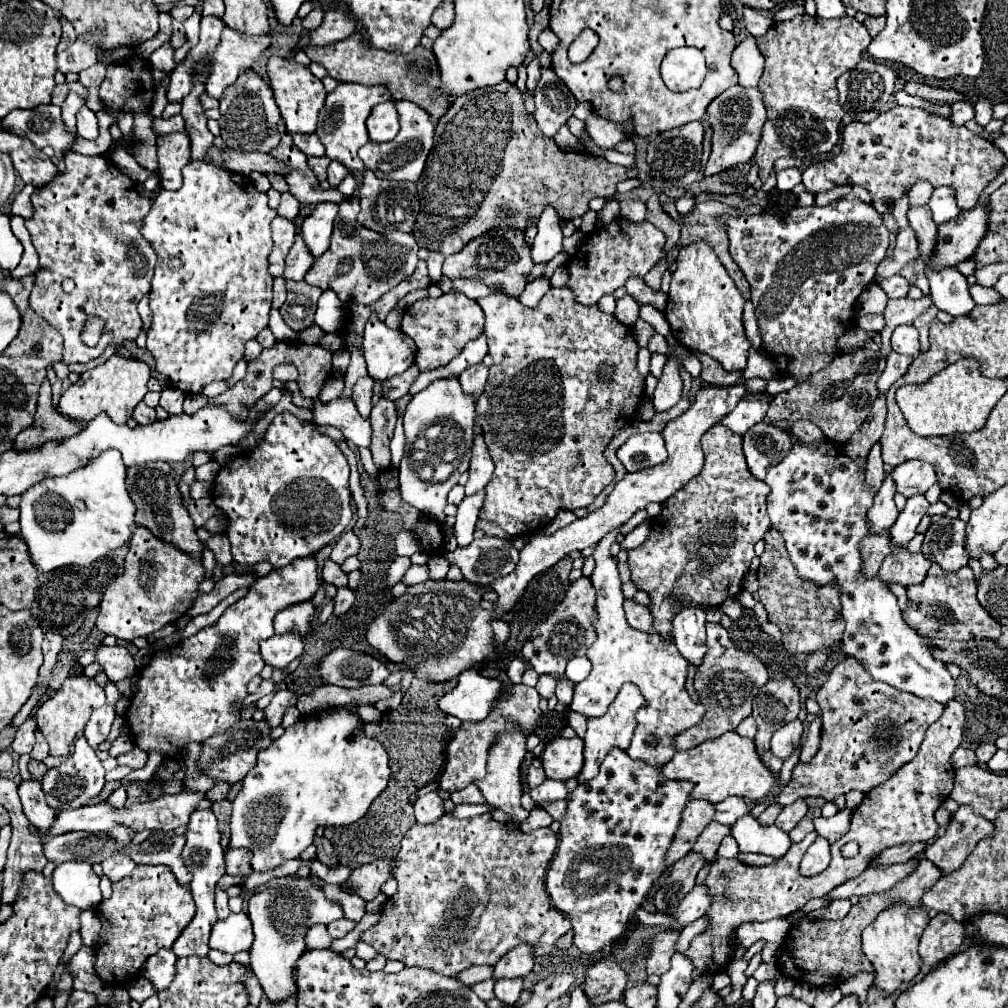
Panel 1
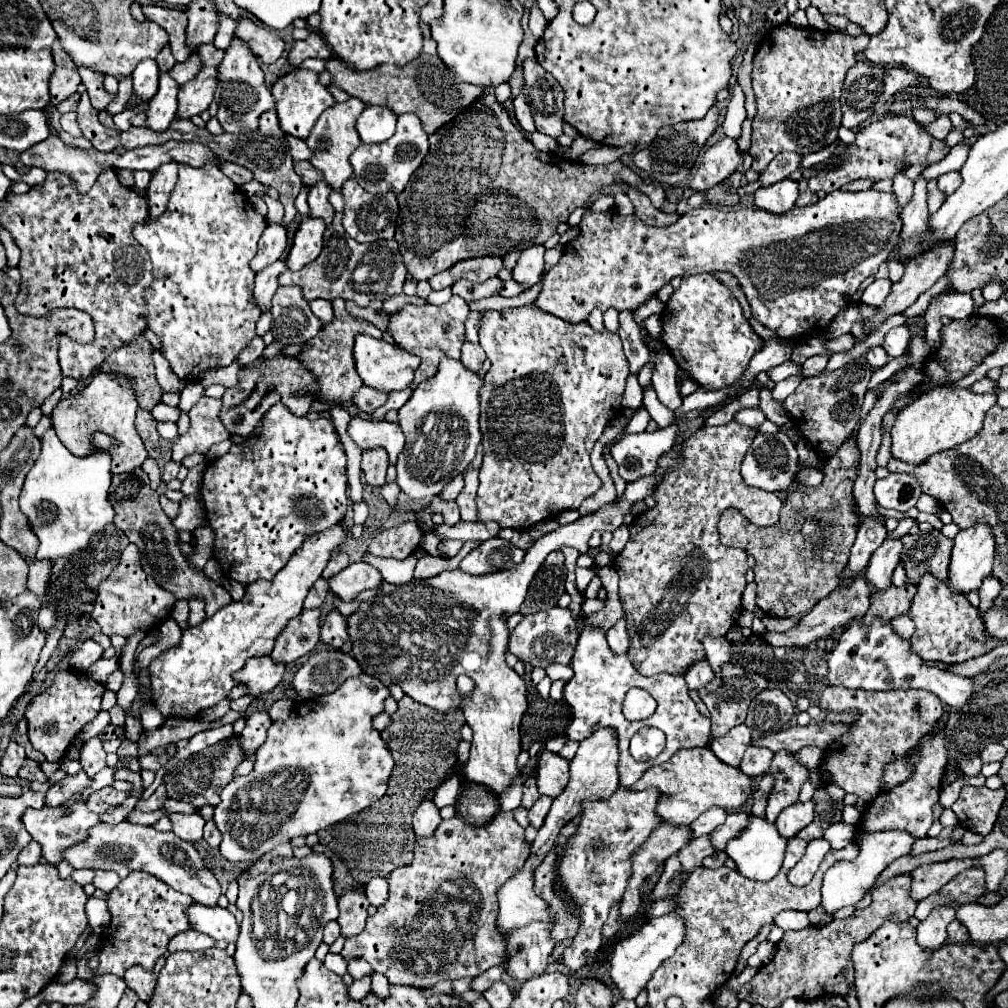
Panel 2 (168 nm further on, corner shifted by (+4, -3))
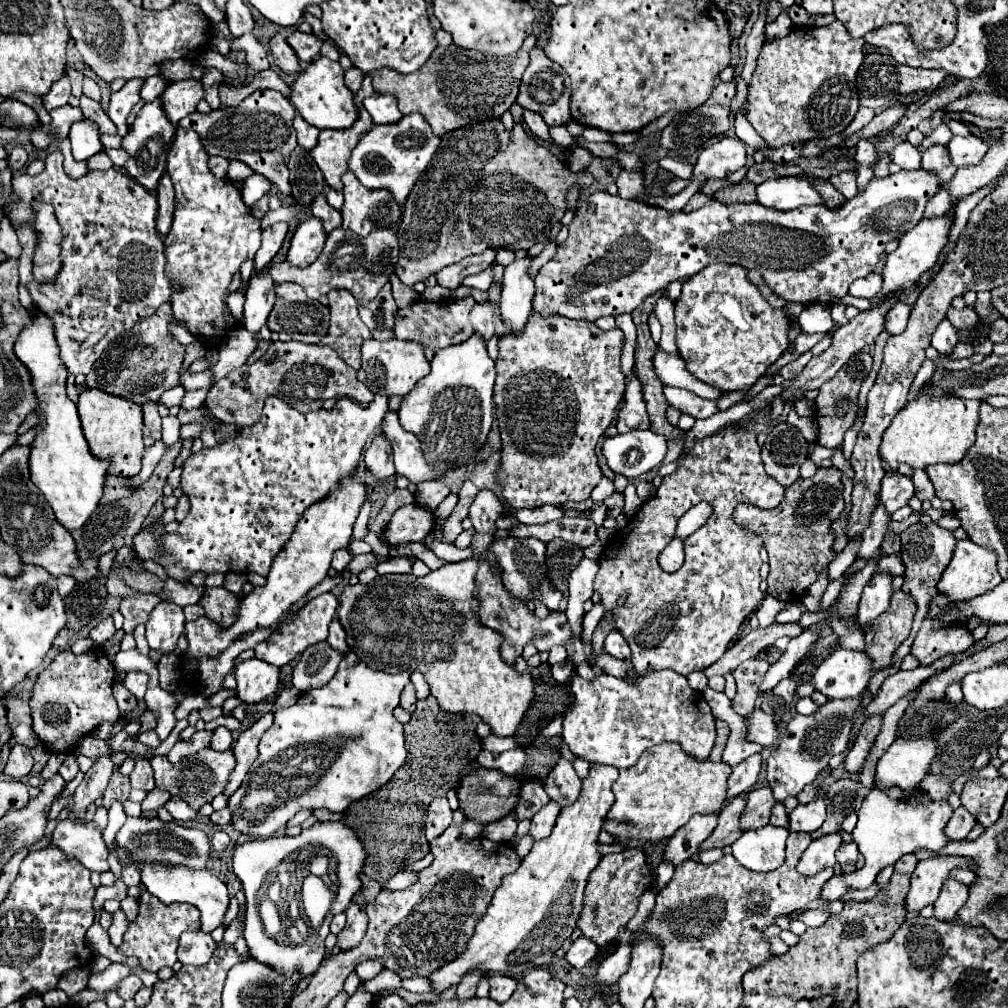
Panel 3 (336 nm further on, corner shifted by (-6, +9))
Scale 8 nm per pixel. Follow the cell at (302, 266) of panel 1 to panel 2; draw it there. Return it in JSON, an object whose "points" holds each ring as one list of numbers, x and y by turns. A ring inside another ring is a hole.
{"points":[[276,261,270,267,262,269,256,273,254,279,254,289,252,289,252,301,254,305,258,305,258,309,264,313,270,309,270,299,276,293,278,285,278,275,286,271,286,261]]}

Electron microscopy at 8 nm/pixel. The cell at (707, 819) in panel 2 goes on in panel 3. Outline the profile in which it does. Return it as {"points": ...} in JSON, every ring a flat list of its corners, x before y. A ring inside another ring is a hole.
{"points":[[706,813,706,815,696,815,692,817,680,831,676,831,666,847,666,859,672,861,674,865,688,861,692,855,696,855,698,845,714,831,718,823,716,813]]}

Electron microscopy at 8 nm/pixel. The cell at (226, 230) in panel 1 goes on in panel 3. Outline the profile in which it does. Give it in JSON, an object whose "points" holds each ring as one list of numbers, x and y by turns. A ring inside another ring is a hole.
{"points":[[192,129,176,131,166,167,176,189,176,209,174,209,170,233,164,239,164,255,166,255,166,279,170,281,170,291,172,291,170,305,174,311,174,321,184,325,196,339,204,341,208,347,218,347,228,331,242,325,240,319,236,319,232,313,230,313,232,323,224,319,224,313,230,311,226,303,226,295,242,263,246,259,252,259,254,253,258,251,262,229,260,229,260,219,256,219,252,209,246,207,246,203,242,201,242,193,234,187,234,183,228,177,220,177,220,179,214,177,214,173,208,167,208,157,210,155,206,153,202,139,198,137,196,131]]}

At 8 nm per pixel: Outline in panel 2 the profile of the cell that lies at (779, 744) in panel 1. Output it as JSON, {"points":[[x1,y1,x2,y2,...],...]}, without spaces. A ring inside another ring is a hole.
{"points":[[750,745,750,749,746,749,746,753,744,753,744,759,742,759,742,763,740,763,740,769,742,769,742,773,746,773,748,777,756,779,756,777,760,777,760,775,764,775,764,773,768,771,772,757,774,757,774,753,772,753,770,749,752,747,752,745]]}

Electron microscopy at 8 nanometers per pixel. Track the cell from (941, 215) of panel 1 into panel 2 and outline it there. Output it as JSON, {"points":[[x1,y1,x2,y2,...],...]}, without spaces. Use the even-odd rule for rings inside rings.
{"points":[[950,171,950,173,944,173,938,177,938,189,944,191,946,195,952,195,962,183,962,175,960,171]]}

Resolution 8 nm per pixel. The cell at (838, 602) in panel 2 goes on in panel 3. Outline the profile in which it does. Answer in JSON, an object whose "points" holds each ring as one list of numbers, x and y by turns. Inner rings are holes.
{"points":[[772,623,768,627,758,627,758,629,752,629,746,637,738,639,726,653,720,661,716,661,714,665,710,665,704,673,708,677,712,675,724,675,728,671,734,671,742,661,746,659,752,659,756,657,760,651,764,651,766,647,774,645,776,639,788,635,788,637,798,637,802,633,802,625,800,623]]}

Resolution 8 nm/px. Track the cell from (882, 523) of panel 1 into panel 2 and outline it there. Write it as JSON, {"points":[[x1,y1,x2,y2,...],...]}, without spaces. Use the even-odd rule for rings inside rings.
{"points":[[862,519,854,547,850,551,848,565,840,573,840,585,838,587,846,585,846,581,850,581,850,577,854,577,854,573,860,573,860,571,866,569,872,553,882,545,884,539,886,539,884,523,874,521,874,519]]}

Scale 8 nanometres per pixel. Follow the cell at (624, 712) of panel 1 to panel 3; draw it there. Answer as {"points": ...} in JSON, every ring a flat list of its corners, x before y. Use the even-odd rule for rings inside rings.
{"points":[[590,765,588,777,582,779,580,797,560,811,552,833,536,841,520,867,502,879,486,915,476,925,476,931,468,941,468,949,456,957,456,961,430,975,436,993,456,985,474,969,520,975,552,961,556,951,576,927,584,905,588,875,600,861,596,839,610,807,614,805,612,785,618,773,620,769,612,765]]}

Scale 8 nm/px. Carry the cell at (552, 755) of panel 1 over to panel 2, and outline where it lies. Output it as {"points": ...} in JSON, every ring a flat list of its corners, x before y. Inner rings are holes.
{"points":[[542,751,538,761,538,771,536,771,536,785,540,795,548,795,556,799,564,791,568,777,570,777,568,761,558,757,556,753]]}

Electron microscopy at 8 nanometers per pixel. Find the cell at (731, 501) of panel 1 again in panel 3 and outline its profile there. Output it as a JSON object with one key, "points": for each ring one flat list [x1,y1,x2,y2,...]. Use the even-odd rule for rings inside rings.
{"points":[[728,425,704,439,696,439,692,449,678,455,676,471,664,477,656,495,650,501,646,501,638,509,634,519,630,519,628,525,618,533,614,533,614,537,608,541,598,561,600,571,596,575,594,589,600,593,604,607,614,609,616,629,624,633,624,639,632,649,632,665,638,673,648,673,654,669,672,669,680,675,690,675,692,671,704,671,726,653,732,639,738,635,740,625,762,603,764,599,764,595,760,593,762,541,756,539,754,535,746,535,746,531,742,531,732,521,732,511,738,503,752,503,758,507,778,507,780,501,784,501,784,487,764,473,760,459,760,445,756,437,758,433,746,427],[700,501,712,501,714,511,710,519,702,525,702,531,692,533,684,541,684,553,686,553,684,565,674,573,666,573,664,569,660,569,658,555,674,539,676,521],[620,597,624,597,624,605,616,607,616,601]]}

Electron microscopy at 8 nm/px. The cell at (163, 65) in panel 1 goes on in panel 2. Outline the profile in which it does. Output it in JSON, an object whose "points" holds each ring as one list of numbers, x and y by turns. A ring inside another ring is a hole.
{"points":[[154,59,140,61,136,71,132,73,132,97,138,97,140,101,150,101,158,91,158,77,160,69]]}

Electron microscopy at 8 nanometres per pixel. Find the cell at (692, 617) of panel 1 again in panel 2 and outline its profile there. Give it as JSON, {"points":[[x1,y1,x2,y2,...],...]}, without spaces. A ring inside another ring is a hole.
{"points":[[706,659,694,663,694,665,686,671,686,675,684,675,686,685,688,685,690,691,700,691,702,687,706,687,706,683,712,681,712,677,714,677,714,675,712,675,710,663,708,663]]}

